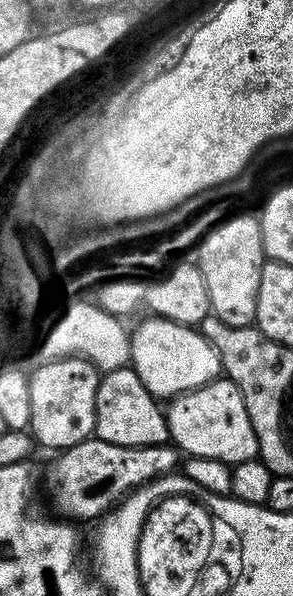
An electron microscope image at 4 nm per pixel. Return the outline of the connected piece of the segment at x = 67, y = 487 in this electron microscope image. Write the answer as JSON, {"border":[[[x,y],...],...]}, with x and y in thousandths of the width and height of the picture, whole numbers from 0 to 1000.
{"border":[[[331,735],[215,752],[188,765],[198,767],[174,775],[157,792],[157,812],[171,817],[171,832],[188,849],[215,859],[201,861],[256,874],[345,867],[481,812],[529,805],[539,799],[584,797],[614,770],[608,753],[577,743],[454,752],[396,748]]]}

